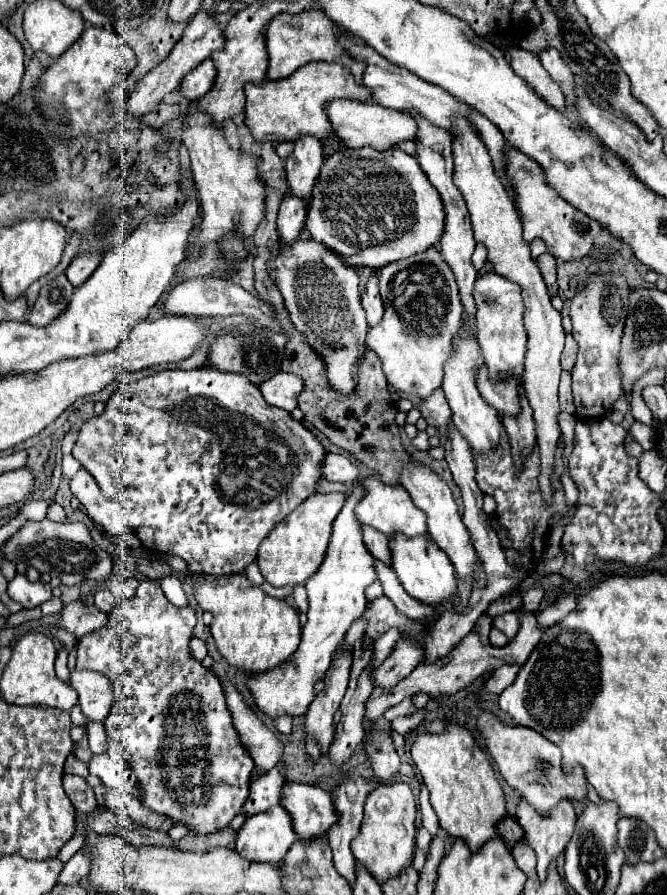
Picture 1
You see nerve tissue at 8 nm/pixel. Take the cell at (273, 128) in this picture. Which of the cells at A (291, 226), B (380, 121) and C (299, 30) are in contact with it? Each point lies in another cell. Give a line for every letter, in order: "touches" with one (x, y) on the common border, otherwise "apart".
A: apart
B: touches (342, 99)
C: touches (318, 61)

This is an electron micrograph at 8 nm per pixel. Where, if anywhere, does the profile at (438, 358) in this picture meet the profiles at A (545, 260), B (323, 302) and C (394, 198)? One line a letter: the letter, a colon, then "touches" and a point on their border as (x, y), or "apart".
A: apart
B: touches (365, 339)
C: touches (408, 257)

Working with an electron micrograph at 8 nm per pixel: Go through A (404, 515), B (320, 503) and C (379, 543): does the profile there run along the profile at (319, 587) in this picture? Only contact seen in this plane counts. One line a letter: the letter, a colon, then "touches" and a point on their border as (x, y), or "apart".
A: touches (359, 503)
B: touches (328, 544)
C: touches (366, 544)

